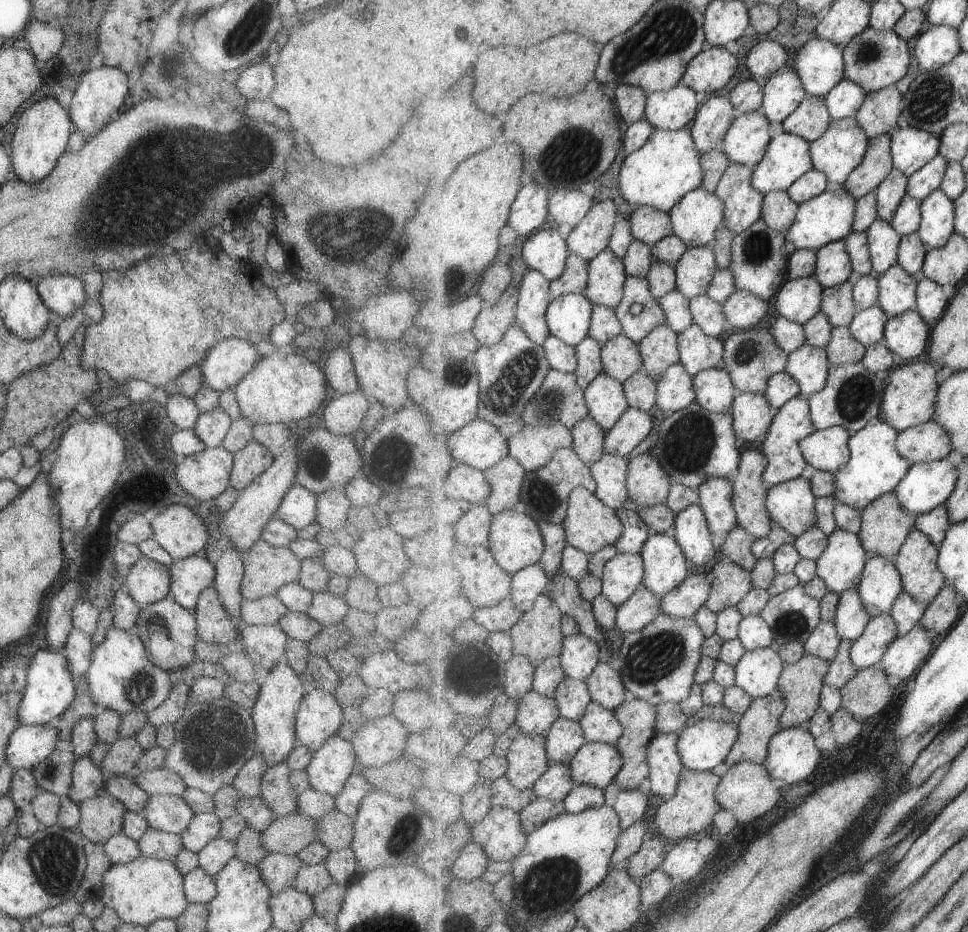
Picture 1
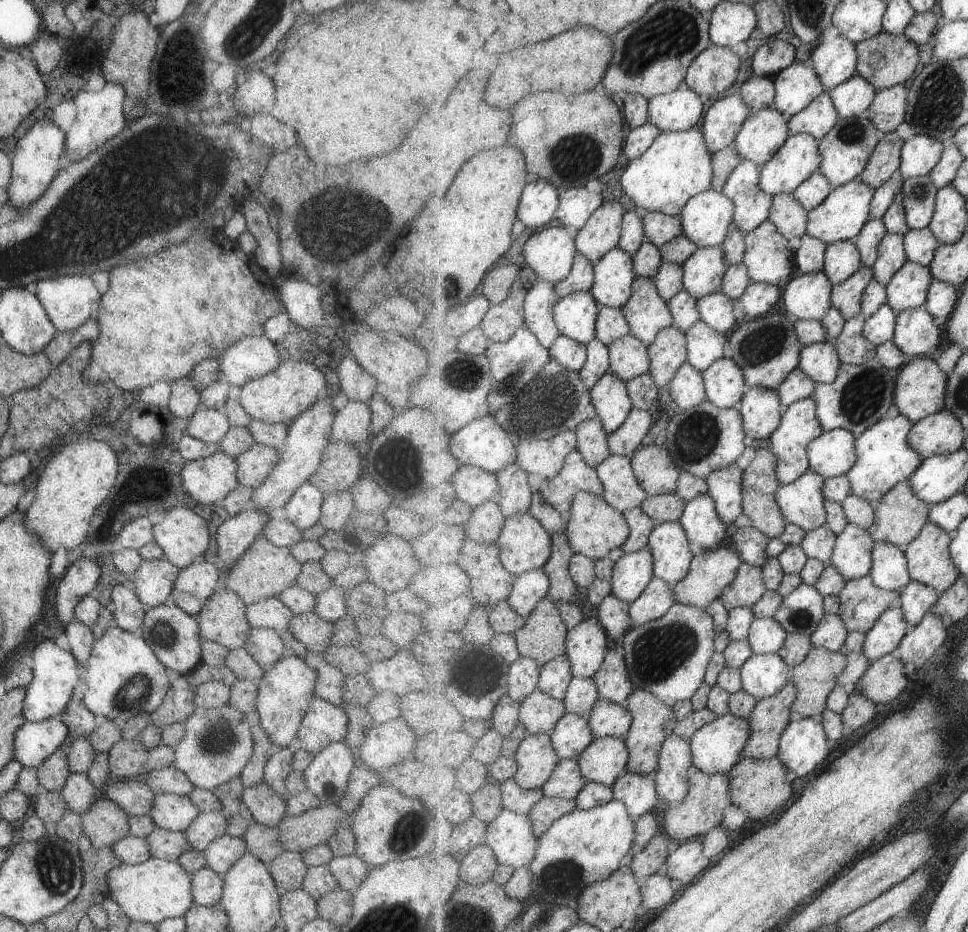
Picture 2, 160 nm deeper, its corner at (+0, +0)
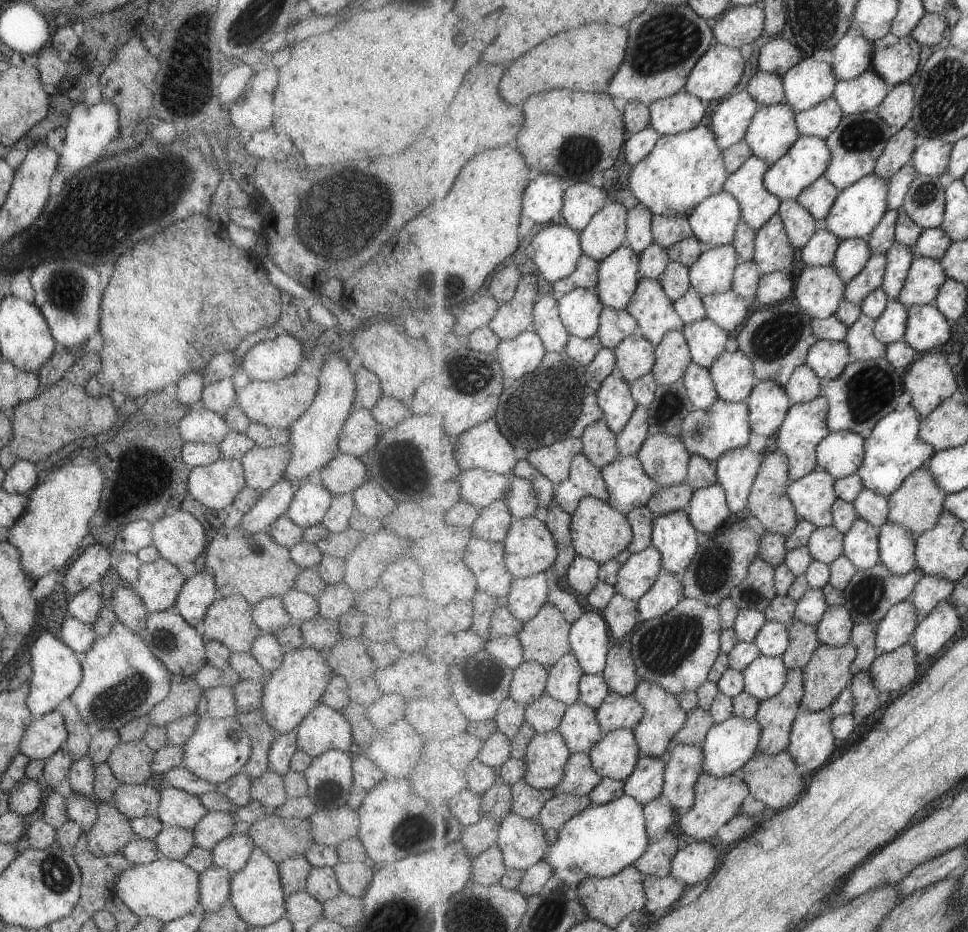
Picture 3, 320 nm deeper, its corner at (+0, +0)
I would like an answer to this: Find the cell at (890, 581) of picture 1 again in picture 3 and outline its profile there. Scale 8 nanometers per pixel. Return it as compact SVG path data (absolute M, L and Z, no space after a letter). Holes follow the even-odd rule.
M887 521L880 529L879 544L882 561L895 574L907 574L916 569L916 539L906 526Z

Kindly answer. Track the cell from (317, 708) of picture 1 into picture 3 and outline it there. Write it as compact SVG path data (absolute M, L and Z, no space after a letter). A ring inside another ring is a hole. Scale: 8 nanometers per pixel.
M317 703L294 728L296 748L311 758L329 749L348 750L353 742L349 723L340 711Z

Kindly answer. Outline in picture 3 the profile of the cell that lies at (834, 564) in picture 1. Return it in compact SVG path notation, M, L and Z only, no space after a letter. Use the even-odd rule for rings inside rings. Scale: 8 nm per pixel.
M864 518L857 519L852 529L844 536L844 554L856 564L858 570L873 568L882 561L879 537L880 529Z

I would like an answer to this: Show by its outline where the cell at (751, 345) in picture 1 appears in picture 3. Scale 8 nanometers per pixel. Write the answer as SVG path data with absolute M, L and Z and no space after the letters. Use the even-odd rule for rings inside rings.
M792 299L784 300L765 308L765 310L756 310L746 321L742 331L738 334L736 340L738 349L741 349L754 364L754 373L760 381L774 380L780 382L783 386L790 381L791 375L801 365L808 362L808 354L811 347L820 341L820 338L812 329L812 316Z

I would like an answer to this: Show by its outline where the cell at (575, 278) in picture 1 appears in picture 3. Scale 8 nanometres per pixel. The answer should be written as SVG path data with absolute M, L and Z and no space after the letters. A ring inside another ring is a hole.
M583 255L578 264L578 269L567 278L558 280L553 285L554 295L557 298L565 296L568 292L576 288L597 289L599 280L600 262L591 258L589 255Z

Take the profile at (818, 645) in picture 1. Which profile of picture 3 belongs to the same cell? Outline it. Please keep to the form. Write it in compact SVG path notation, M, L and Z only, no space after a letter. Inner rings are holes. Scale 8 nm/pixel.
M829 605L823 620L816 625L823 645L842 647L850 643L856 622L845 606Z

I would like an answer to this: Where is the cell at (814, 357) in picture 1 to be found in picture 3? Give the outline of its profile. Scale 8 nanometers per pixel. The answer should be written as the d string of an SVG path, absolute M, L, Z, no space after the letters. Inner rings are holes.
M821 339L811 347L807 364L824 379L839 378L853 361L857 360L850 351L847 341Z

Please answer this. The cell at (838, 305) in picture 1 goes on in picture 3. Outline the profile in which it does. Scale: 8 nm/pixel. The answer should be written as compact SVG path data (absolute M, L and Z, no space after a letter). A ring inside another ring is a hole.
M875 253L861 274L846 286L846 299L861 306L862 302L884 283L887 253Z

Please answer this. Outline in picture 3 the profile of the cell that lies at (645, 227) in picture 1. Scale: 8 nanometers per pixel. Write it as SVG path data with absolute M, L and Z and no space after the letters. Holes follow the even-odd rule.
M654 215L652 229L656 242L666 249L670 249L674 244L694 236L688 217Z

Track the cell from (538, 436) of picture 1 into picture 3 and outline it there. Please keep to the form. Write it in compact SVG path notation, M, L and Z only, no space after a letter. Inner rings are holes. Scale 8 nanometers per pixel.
M583 437L527 452L529 459L547 478L559 485L570 477L572 461L584 449Z

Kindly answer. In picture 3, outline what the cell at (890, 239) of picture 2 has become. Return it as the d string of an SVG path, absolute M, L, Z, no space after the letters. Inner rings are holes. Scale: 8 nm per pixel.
M895 243L887 252L886 277L882 287L891 301L897 301L906 285L912 262L917 256L911 247Z

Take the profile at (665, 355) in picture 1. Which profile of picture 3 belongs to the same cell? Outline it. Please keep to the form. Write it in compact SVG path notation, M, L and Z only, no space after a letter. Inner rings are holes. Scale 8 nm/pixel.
M684 331L666 334L656 346L657 361L652 373L661 385L671 385L684 378L694 358Z

